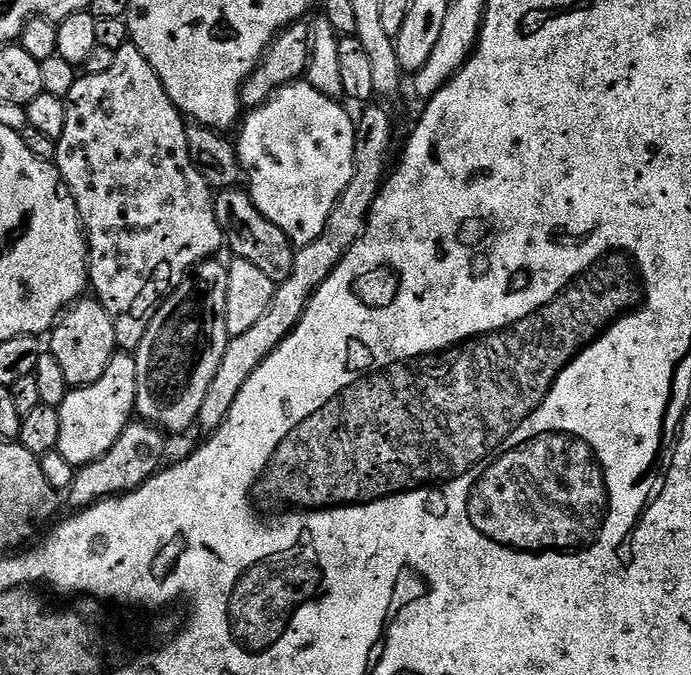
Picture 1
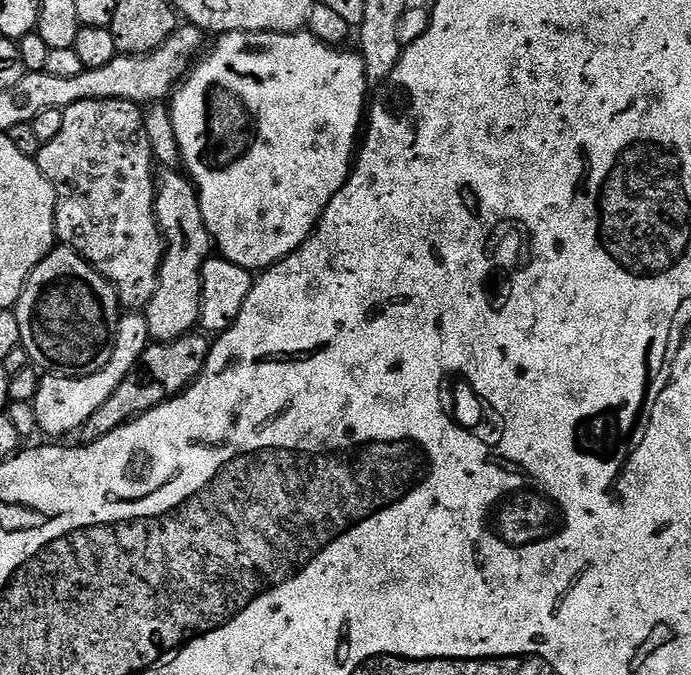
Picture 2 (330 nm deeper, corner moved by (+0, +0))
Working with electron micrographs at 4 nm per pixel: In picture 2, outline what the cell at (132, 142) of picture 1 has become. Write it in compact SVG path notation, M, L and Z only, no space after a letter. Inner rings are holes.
M87 100L86 102L74 102L74 106L63 109L62 130L58 130L58 138L54 138L49 144L41 144L40 153L36 155L36 164L46 174L50 186L56 191L56 234L61 245L75 250L75 252L91 264L101 276L108 279L108 283L116 290L120 297L120 306L124 310L144 310L154 298L156 287L160 281L160 266L164 262L166 245L164 236L160 233L160 227L156 221L156 198L158 195L158 183L152 177L154 169L154 157L152 147L148 141L148 135L144 129L144 114L141 105L131 104L128 100Z

